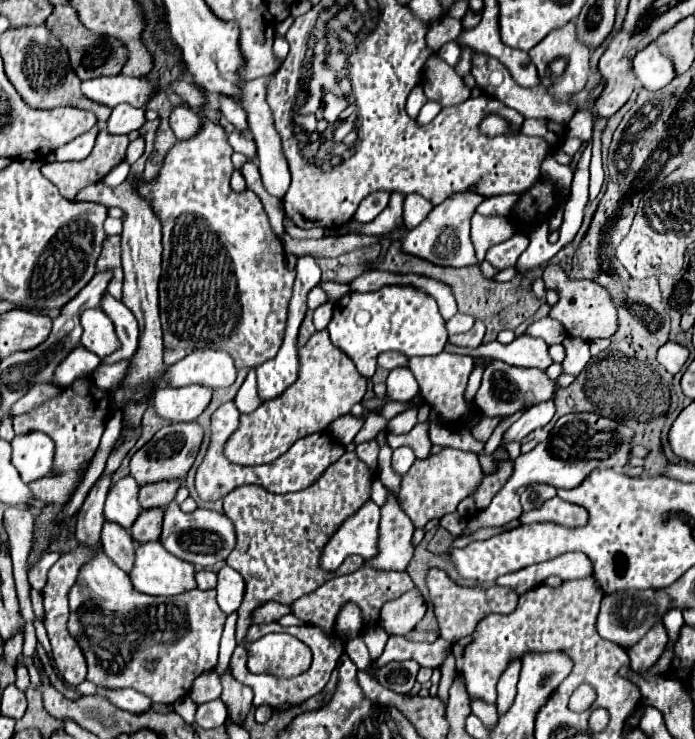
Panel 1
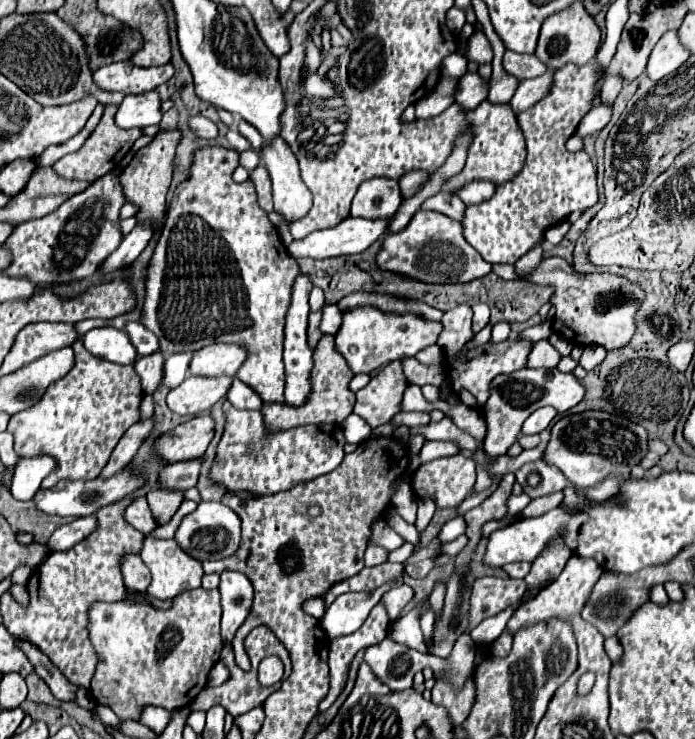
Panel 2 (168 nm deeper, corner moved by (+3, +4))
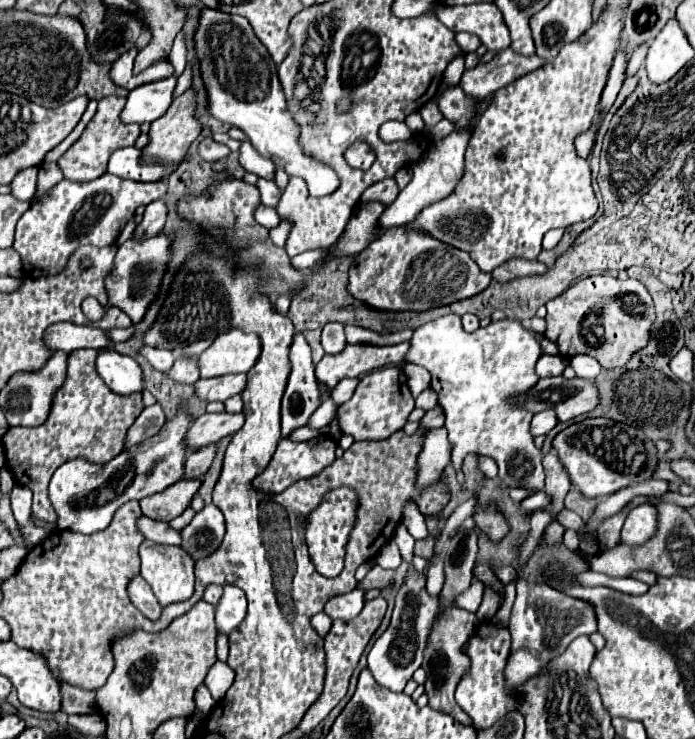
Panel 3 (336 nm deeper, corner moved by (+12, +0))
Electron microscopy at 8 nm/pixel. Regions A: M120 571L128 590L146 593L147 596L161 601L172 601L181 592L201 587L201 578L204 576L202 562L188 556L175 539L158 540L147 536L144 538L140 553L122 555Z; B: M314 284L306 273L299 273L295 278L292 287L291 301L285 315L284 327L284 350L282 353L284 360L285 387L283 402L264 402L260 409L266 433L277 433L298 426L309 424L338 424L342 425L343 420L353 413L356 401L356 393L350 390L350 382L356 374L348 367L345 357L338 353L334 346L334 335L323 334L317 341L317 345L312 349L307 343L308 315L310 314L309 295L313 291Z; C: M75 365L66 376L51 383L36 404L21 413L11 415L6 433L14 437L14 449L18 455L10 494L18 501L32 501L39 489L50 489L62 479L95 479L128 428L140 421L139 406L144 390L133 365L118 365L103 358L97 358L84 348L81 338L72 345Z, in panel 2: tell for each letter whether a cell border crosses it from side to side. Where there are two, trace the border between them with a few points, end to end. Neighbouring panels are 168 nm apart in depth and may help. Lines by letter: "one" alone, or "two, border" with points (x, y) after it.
A: two, border (138, 553), (149, 573), (150, 581), (145, 590), (146, 592)
B: two, border (312, 349), (312, 367), (308, 379), (310, 387), (307, 399), (298, 405), (285, 401)
C: two, border (18, 455), (47, 453), (56, 460), (57, 466), (40, 483), (40, 488)

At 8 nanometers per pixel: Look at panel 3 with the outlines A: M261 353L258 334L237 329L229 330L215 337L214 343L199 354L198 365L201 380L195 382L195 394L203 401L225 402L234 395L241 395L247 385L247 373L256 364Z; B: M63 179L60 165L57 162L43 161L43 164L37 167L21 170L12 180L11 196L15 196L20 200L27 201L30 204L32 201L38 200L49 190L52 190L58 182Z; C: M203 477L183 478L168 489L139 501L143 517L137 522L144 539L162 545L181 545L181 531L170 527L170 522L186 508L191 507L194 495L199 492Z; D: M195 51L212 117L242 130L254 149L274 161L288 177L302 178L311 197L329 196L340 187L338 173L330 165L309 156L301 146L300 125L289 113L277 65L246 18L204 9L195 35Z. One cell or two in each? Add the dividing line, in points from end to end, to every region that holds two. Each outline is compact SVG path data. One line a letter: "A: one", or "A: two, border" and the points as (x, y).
A: two, border (246, 373), (225, 373), (201, 379)
B: two, border (38, 168), (36, 173), (36, 191), (32, 198), (33, 200)
C: two, border (143, 516), (146, 515), (169, 523)
D: one

